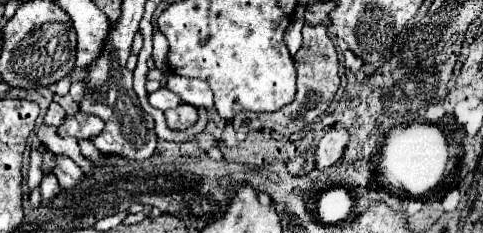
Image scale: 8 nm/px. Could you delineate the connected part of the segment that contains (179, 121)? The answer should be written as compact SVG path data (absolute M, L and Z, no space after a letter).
M180 104L174 110L166 110L164 116L166 116L166 122L168 122L170 130L188 130L190 126L196 124L198 110L190 104Z

